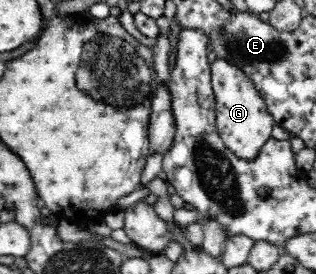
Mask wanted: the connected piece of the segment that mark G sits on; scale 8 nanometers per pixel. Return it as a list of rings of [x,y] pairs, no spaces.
[[[215,59],[210,65],[210,72],[216,101],[216,125],[221,139],[237,158],[247,161],[257,158],[261,147],[271,139],[271,130],[276,124],[267,110],[265,100],[259,95],[251,78],[226,59]]]

